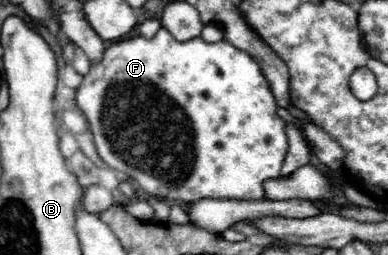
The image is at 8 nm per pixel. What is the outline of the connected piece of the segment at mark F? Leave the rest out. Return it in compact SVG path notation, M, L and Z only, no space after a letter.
M161 28L153 38L133 36L127 40L113 42L103 58L97 64L91 64L91 70L83 76L81 86L75 94L75 104L83 110L91 124L91 132L95 136L95 146L103 162L119 172L125 172L127 176L135 178L143 192L155 198L173 200L173 202L195 202L201 198L229 198L229 200L261 200L261 184L269 178L281 176L281 162L287 154L287 136L285 136L285 122L277 116L277 102L273 100L273 94L269 92L269 84L265 76L261 74L257 62L247 54L231 46L229 42L221 40L215 44L203 42L201 38L193 38L187 42L179 42L171 36L167 28Z

